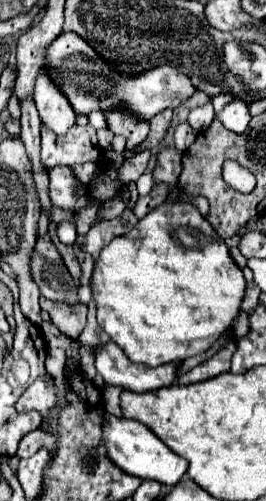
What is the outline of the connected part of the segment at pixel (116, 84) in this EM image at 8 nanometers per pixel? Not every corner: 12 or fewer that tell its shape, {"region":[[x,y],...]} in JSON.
{"region":[[81,36],[47,48],[77,114],[129,108],[149,120],[195,92],[173,66],[113,70]]}

